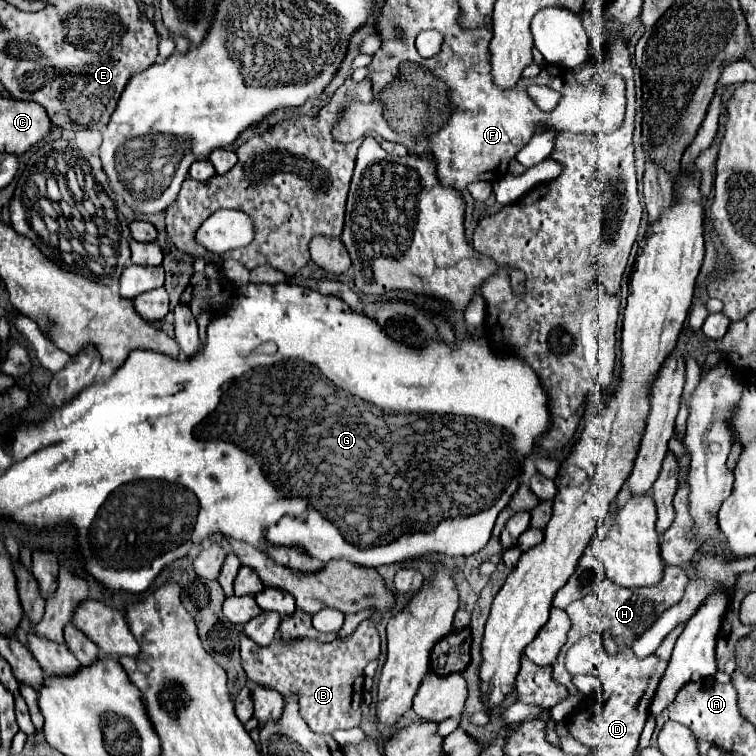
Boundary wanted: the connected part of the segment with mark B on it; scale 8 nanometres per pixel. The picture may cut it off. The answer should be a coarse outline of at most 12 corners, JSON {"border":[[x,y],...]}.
{"border":[[371,620],[329,644],[257,646],[251,682],[295,696],[313,732],[359,726],[363,670],[379,658]]}

